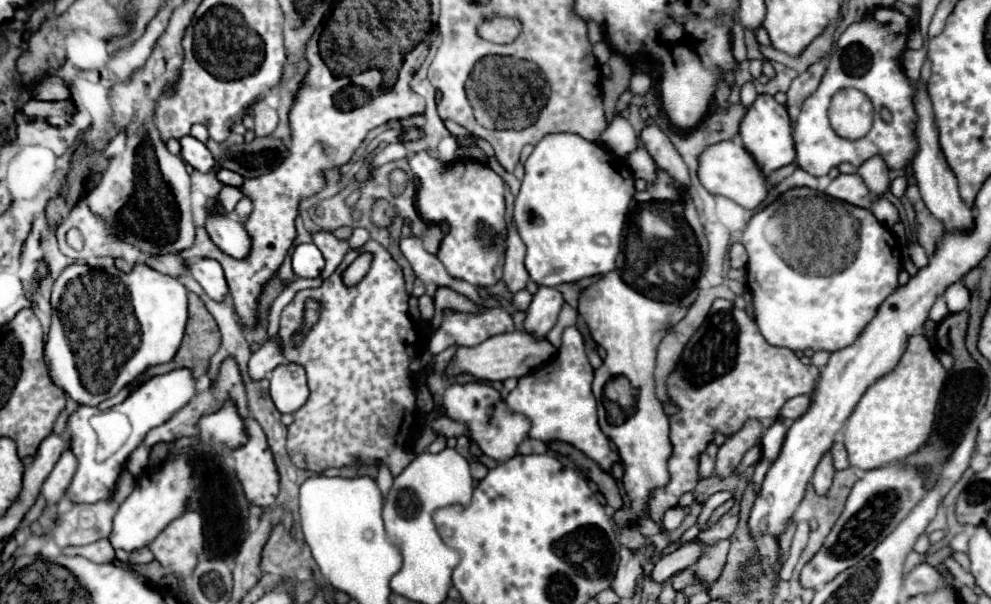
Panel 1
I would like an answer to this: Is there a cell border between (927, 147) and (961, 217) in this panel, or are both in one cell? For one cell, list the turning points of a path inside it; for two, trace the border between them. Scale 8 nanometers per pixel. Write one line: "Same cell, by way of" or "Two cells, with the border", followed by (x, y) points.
Same cell, by way of (933, 194)

